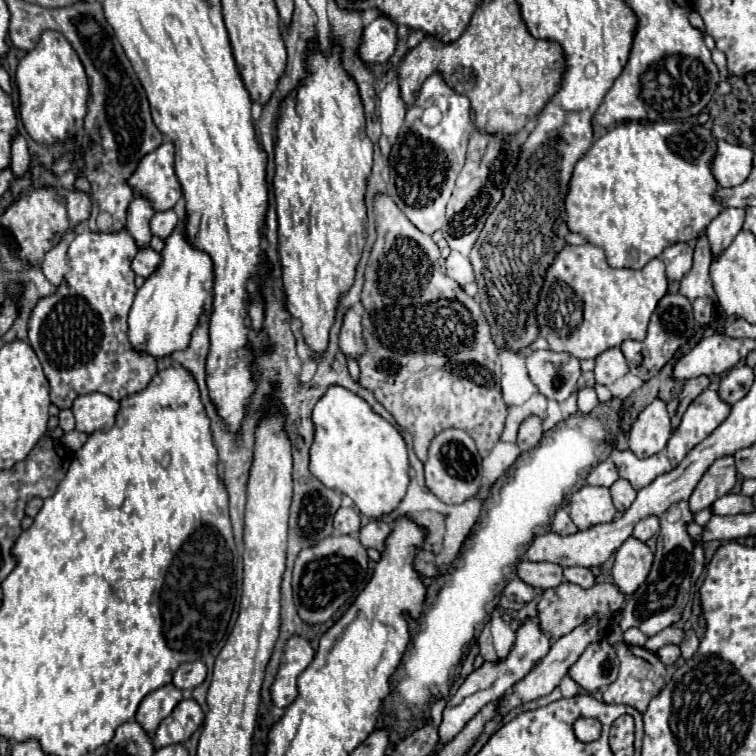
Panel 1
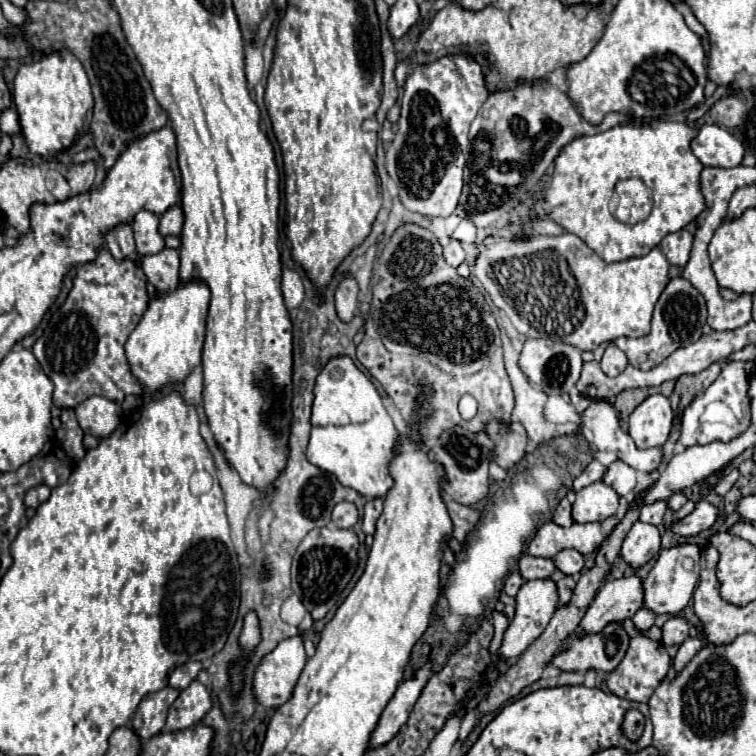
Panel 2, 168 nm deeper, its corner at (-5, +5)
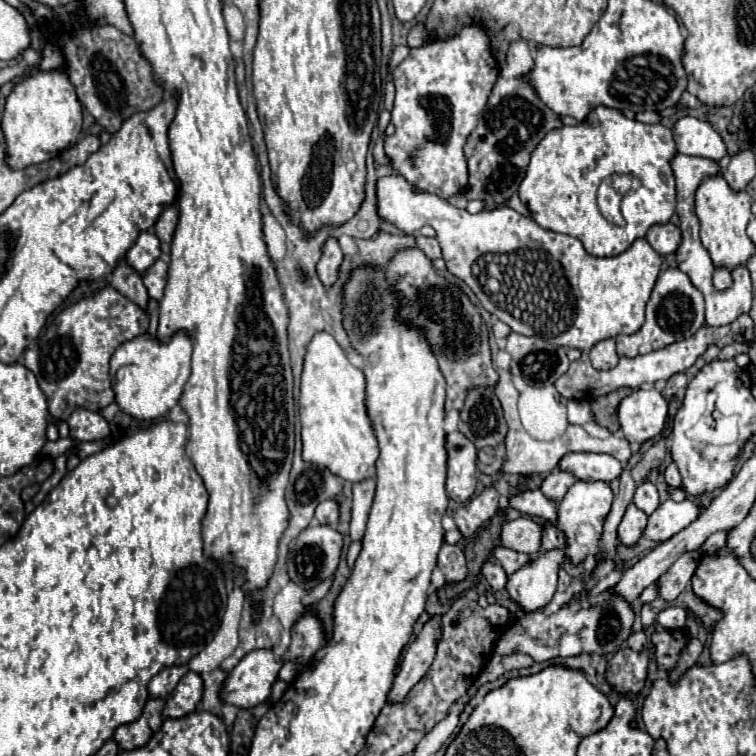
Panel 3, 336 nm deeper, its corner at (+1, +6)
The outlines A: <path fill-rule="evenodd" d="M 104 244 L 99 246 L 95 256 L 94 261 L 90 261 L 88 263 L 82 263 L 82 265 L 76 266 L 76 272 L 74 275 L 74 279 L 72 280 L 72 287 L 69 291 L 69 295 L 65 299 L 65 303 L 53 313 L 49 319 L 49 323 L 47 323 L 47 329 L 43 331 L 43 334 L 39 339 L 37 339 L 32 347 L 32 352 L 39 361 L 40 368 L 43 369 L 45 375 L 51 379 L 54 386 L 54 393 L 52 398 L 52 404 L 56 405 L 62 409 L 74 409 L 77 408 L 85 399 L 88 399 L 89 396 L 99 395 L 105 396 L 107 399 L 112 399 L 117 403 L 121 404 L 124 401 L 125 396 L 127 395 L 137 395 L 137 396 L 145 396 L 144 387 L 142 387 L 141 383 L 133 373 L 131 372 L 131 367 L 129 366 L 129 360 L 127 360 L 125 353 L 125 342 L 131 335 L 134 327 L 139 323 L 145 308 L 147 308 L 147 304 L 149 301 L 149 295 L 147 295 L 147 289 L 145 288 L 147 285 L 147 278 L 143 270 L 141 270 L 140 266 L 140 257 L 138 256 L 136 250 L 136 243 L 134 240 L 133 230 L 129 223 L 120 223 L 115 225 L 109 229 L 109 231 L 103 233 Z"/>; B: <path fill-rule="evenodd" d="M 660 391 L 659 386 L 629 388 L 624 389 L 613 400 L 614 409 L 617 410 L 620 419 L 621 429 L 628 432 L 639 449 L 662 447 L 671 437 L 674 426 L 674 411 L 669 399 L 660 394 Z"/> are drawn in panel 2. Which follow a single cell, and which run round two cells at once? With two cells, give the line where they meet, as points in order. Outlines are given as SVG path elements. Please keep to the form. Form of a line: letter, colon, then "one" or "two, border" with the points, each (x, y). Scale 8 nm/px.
A: two, border (104, 243), (116, 258), (130, 258), (139, 264)
B: two, border (659, 394), (653, 393), (647, 396), (630, 413), (627, 420), (628, 431)

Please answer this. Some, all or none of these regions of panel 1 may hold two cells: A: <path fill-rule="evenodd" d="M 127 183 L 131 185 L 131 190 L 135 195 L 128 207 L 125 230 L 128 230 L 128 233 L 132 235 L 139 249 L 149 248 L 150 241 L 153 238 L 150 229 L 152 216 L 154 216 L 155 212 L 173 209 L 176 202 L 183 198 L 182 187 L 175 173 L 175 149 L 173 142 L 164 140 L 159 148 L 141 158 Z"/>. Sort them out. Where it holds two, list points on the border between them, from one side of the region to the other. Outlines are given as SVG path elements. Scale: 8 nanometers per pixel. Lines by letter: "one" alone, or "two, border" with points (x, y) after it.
A: two, border (135, 195), (141, 195), (155, 211)

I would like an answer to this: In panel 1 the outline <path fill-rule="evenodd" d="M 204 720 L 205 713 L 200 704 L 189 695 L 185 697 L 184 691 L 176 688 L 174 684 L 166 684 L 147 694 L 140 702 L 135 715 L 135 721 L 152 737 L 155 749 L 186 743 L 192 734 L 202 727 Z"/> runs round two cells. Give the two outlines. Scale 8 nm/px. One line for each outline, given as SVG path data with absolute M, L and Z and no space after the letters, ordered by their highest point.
M166 684L142 699L135 715L135 721L153 737L160 722L167 718L184 697L184 691L176 688L174 684Z
M186 696L174 710L164 718L152 737L155 749L171 744L186 743L194 732L200 729L205 720L205 713L200 704Z

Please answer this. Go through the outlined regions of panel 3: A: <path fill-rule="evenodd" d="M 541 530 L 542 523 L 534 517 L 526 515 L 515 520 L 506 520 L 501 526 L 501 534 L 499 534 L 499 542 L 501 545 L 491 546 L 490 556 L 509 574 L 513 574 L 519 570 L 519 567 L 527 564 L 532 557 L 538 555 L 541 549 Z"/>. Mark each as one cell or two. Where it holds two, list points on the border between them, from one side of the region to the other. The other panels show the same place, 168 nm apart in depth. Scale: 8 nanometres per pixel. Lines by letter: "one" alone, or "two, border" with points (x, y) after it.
A: two, border (501, 545), (515, 551), (527, 553), (531, 557)

